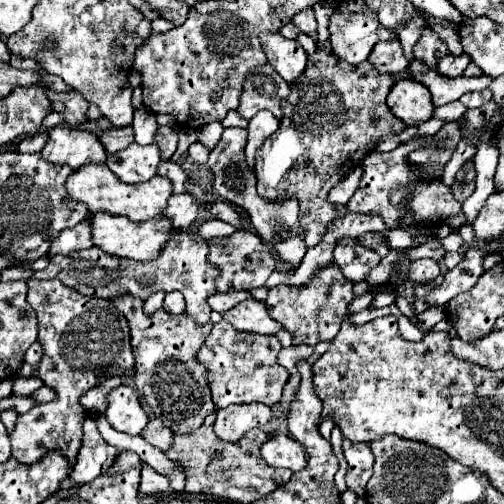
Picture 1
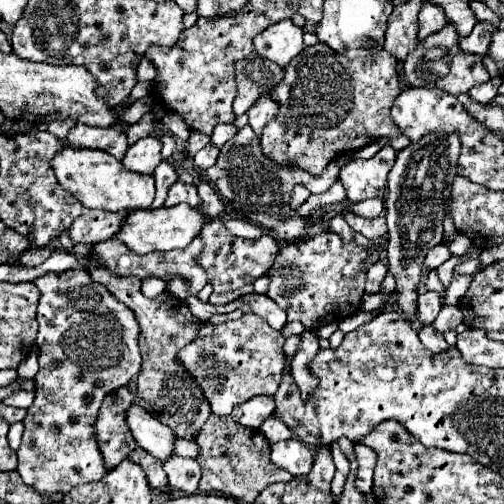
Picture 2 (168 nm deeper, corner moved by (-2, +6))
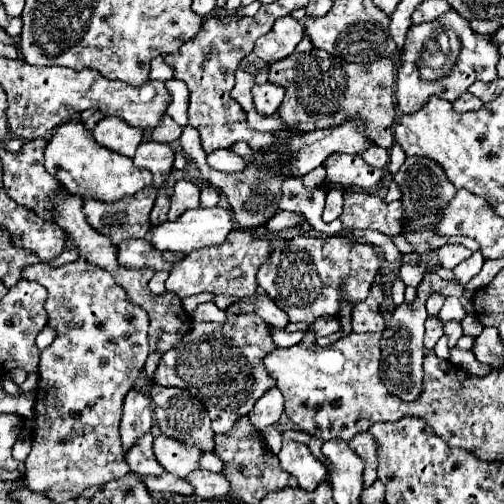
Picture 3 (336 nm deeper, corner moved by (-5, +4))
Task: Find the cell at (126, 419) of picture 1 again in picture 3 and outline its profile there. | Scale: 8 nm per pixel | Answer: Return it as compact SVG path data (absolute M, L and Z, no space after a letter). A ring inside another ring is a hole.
M165 435L155 437L153 451L161 467L177 477L187 477L195 469L199 469L201 451L193 445L185 445L173 439L165 439Z

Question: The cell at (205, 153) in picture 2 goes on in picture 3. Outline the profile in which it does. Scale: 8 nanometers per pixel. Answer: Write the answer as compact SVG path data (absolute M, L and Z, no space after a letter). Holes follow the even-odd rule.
M227 149L207 155L207 163L219 171L243 171L247 167L247 163L239 155L235 155L233 151L227 151Z

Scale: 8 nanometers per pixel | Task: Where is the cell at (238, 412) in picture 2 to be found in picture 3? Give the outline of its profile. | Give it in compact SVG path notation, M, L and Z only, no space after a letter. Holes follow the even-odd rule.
M273 387L255 403L253 411L249 413L249 419L255 425L255 429L263 431L265 427L275 425L281 413L283 413L283 395L277 387Z

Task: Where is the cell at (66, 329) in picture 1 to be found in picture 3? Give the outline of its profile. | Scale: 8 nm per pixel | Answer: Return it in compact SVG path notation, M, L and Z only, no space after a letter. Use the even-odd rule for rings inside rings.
M79 259L57 269L47 263L35 263L23 269L23 277L49 291L45 309L49 313L49 325L57 329L55 341L41 351L39 387L35 391L37 435L33 437L33 449L25 461L25 479L31 491L41 491L49 495L49 499L63 503L75 499L87 487L103 485L129 473L125 449L119 437L119 423L123 399L139 377L149 353L149 317L139 305L129 301L125 289L117 285L109 271L89 263L87 259Z

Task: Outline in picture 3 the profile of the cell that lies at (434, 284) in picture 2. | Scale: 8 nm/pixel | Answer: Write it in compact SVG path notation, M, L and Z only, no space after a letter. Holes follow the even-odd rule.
M448 321L443 323L444 333L448 336L448 346L456 347L458 339L463 335L462 328L456 321Z

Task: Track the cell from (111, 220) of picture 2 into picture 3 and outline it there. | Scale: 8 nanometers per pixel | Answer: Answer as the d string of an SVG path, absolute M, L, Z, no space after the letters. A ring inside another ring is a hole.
M145 187L137 195L119 199L115 203L103 203L97 199L85 199L83 211L89 225L103 235L111 235L111 241L119 245L131 237L147 237L149 213L157 199L155 187Z

